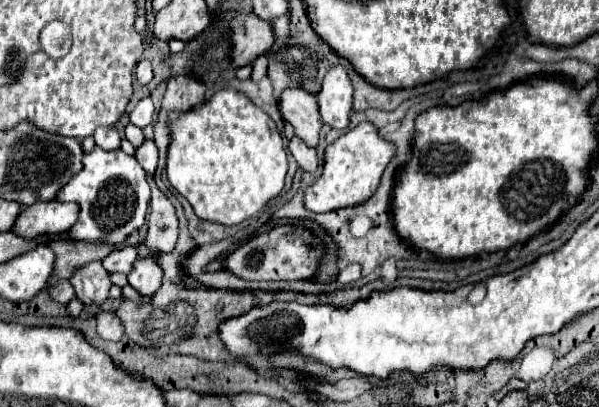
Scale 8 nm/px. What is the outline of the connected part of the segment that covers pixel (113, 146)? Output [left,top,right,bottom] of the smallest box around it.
[94,127,120,151]

